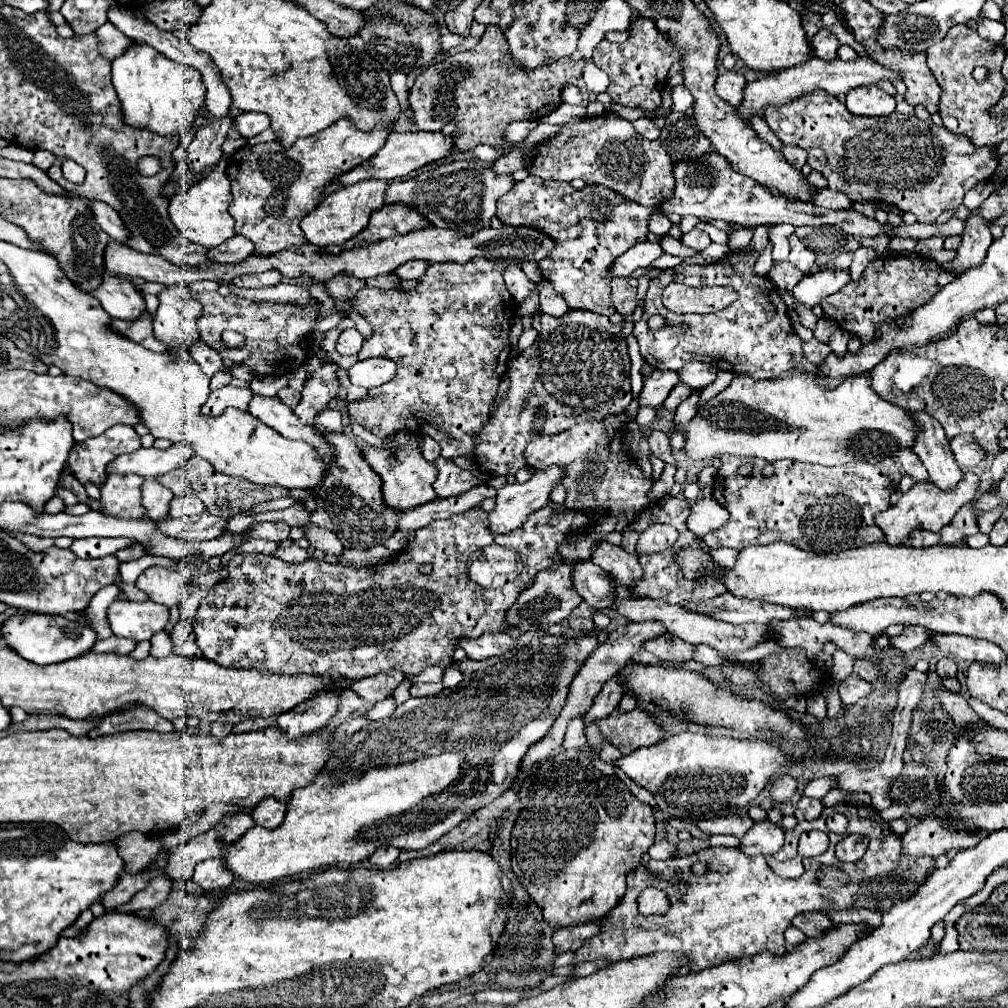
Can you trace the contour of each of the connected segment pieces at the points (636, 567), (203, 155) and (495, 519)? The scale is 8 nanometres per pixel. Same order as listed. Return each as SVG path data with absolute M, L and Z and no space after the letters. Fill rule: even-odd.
M599 541L593 547L591 561L615 577L619 583L633 587L641 579L641 565L637 563L637 555L625 553L621 547L611 545L607 541Z
M211 117L211 123L197 131L193 143L189 145L189 167L193 175L207 175L207 171L219 163L223 155L221 145L227 139L231 123L233 121Z
M551 465L545 471L535 471L533 477L527 483L523 483L523 485L519 485L519 483L507 483L505 487L501 487L497 491L495 509L489 513L489 529L493 533L511 533L513 529L521 527L525 523L525 519L527 519L529 513L533 513L533 511L549 505L549 501L551 501L549 495L553 491L553 487L557 483L561 483L563 479L565 479L565 471L561 467L553 467Z

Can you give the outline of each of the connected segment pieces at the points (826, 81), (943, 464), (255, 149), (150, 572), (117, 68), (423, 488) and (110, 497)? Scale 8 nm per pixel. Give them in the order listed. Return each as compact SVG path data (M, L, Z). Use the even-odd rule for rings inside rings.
M857 55L853 61L841 61L841 59L833 59L833 61L821 61L819 57L811 57L809 61L805 61L805 65L795 65L793 69L785 69L785 73L777 73L777 77L769 77L763 75L751 83L747 83L745 89L745 99L743 103L737 107L737 115L745 121L751 123L751 117L761 115L763 109L767 109L769 105L785 105L805 93L811 93L815 89L823 89L829 95L839 95L839 93L847 93L855 87L863 87L863 85L875 85L879 81L903 81L901 73L891 71L883 65L877 65L877 61L873 61L869 55Z
M911 413L913 421L917 421L917 427L921 433L917 433L917 441L913 441L913 451L929 471L929 479L941 487L941 489L953 489L963 471L957 467L953 453L949 449L949 441L945 437L945 431L941 425L929 417L927 413Z
M341 119L321 133L297 141L291 149L285 149L277 141L237 149L229 157L227 167L233 193L229 213L235 219L235 233L251 239L255 253L263 257L305 245L307 239L299 221L319 205L329 181L371 159L385 145L391 131L391 125L381 125L381 129L361 133L349 119Z
M149 567L145 569L135 585L145 591L149 595L149 599L153 599L155 603L163 603L167 607L179 605L185 597L185 585L189 583L189 579L195 577L195 573L177 573L173 569L165 569L165 567Z
M133 41L121 57L115 57L111 67L113 87L119 95L121 109L129 125L151 129L161 135L185 133L191 127L199 107L205 101L205 85L197 69L167 59L151 45L139 41Z
M397 433L397 437L387 437L385 443L389 443L391 447L367 447L361 451L365 461L371 465L371 469L381 475L383 487L389 487L389 493L383 493L385 503L393 509L407 511L407 509L413 509L413 507L433 501L437 497L437 493L433 491L437 467L433 463L425 461L415 435ZM387 453L395 453L395 455L387 455Z
M111 475L101 487L103 511L117 517L143 517L145 507L141 503L143 477L137 475Z

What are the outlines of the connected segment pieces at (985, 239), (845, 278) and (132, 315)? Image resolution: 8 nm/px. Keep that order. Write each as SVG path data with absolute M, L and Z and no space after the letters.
M971 213L965 219L965 231L961 237L963 241L959 245L959 255L953 259L951 267L951 271L955 273L963 273L969 267L981 265L989 245L993 243L993 237L989 233L989 221L979 217L977 213Z
M819 269L817 273L805 275L797 283L797 287L793 289L793 297L807 307L815 307L823 297L837 293L849 281L851 277L847 269Z
M105 273L101 285L97 287L97 293L93 293L101 301L101 307L113 317L113 319L127 319L133 321L145 311L145 301L141 293L133 287L133 283L125 277L117 277L111 273Z

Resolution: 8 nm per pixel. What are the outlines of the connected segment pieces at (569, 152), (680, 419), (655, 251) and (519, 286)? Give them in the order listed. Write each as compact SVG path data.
M603 113L579 123L561 125L561 129L541 141L535 147L535 157L527 165L529 175L541 179L571 181L575 177L591 185L605 185L615 193L621 193L627 201L635 201L643 207L657 205L673 193L671 157L667 155L659 139L645 139L639 135L631 121L617 113Z
M695 389L695 391L675 409L675 423L685 423L685 421L689 421L689 419L695 415L699 397L701 397L701 389Z
M641 241L637 245L633 245L629 251L625 251L621 257L617 257L613 261L613 265L609 267L609 277L629 277L633 271L637 269L647 269L651 267L651 263L661 257L661 245L653 243L653 241Z
M509 265L505 271L505 285L509 289L509 293L515 297L517 303L525 301L531 295L537 295L537 285L521 271L519 265Z

